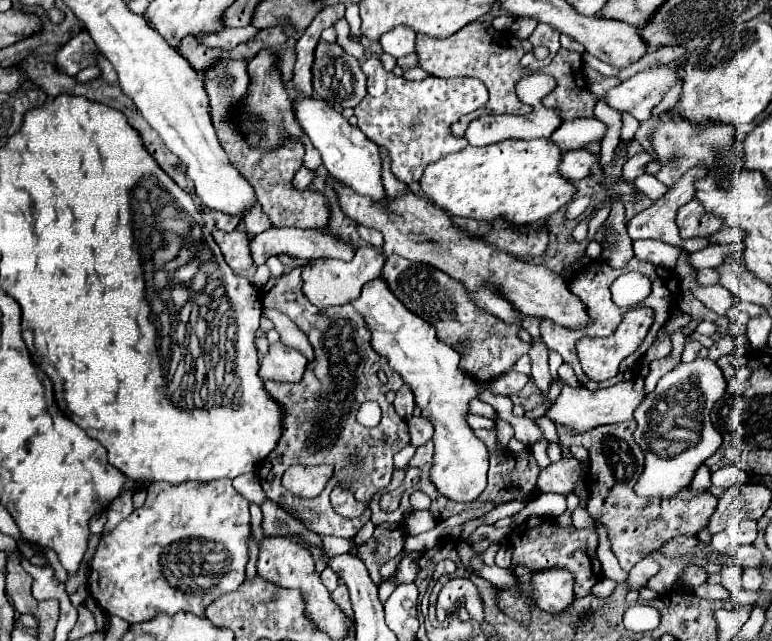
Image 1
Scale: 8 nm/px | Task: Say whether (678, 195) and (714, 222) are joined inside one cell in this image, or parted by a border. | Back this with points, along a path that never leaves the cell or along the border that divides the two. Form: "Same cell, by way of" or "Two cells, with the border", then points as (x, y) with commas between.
Two cells, with the border (694, 198), (688, 204), (682, 205), (678, 211), (676, 223), (679, 227), (680, 237), (683, 240), (694, 237), (709, 238)

